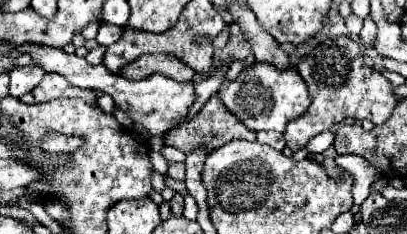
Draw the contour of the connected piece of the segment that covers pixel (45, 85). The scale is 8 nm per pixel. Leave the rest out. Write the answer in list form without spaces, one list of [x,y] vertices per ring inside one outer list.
[[[46,73],[44,79],[40,81],[40,85],[34,87],[24,97],[20,97],[20,101],[22,103],[44,103],[46,99],[60,99],[60,97],[82,97],[86,103],[96,105],[94,91],[74,87],[58,73]]]

